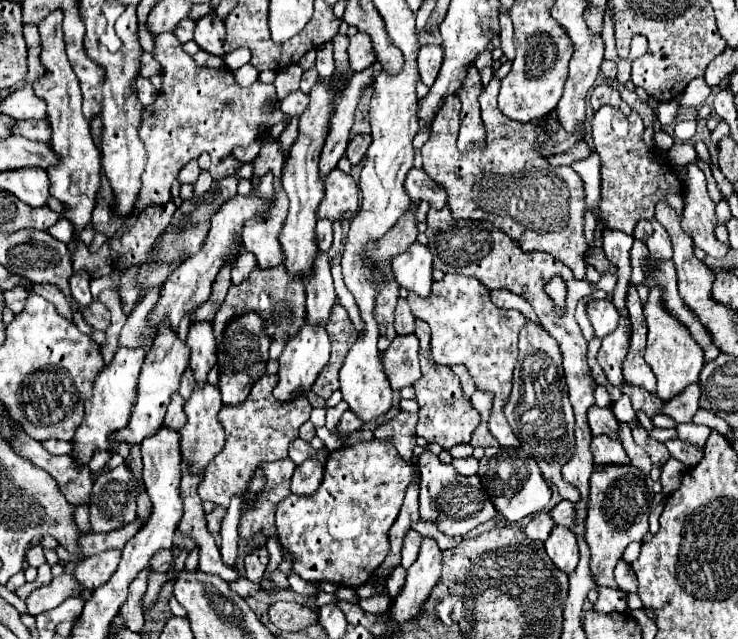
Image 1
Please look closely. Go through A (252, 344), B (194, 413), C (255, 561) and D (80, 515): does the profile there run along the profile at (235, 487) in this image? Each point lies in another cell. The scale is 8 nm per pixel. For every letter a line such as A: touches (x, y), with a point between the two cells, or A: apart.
A: touches (248, 394)
B: touches (224, 438)
C: apart
D: apart

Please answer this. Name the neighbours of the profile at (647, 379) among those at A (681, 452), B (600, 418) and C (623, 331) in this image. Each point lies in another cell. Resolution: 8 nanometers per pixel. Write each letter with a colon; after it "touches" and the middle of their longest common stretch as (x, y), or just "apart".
A: apart
B: apart
C: touches (628, 349)

